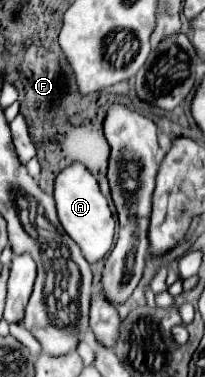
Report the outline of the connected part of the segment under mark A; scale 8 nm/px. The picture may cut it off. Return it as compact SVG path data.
M81 163L67 165L53 183L53 197L59 211L59 221L65 229L65 233L81 247L83 257L89 263L95 263L107 255L107 251L113 245L113 233L115 233L115 219L113 213L105 201L105 197L99 191L97 179L89 173L89 169Z

